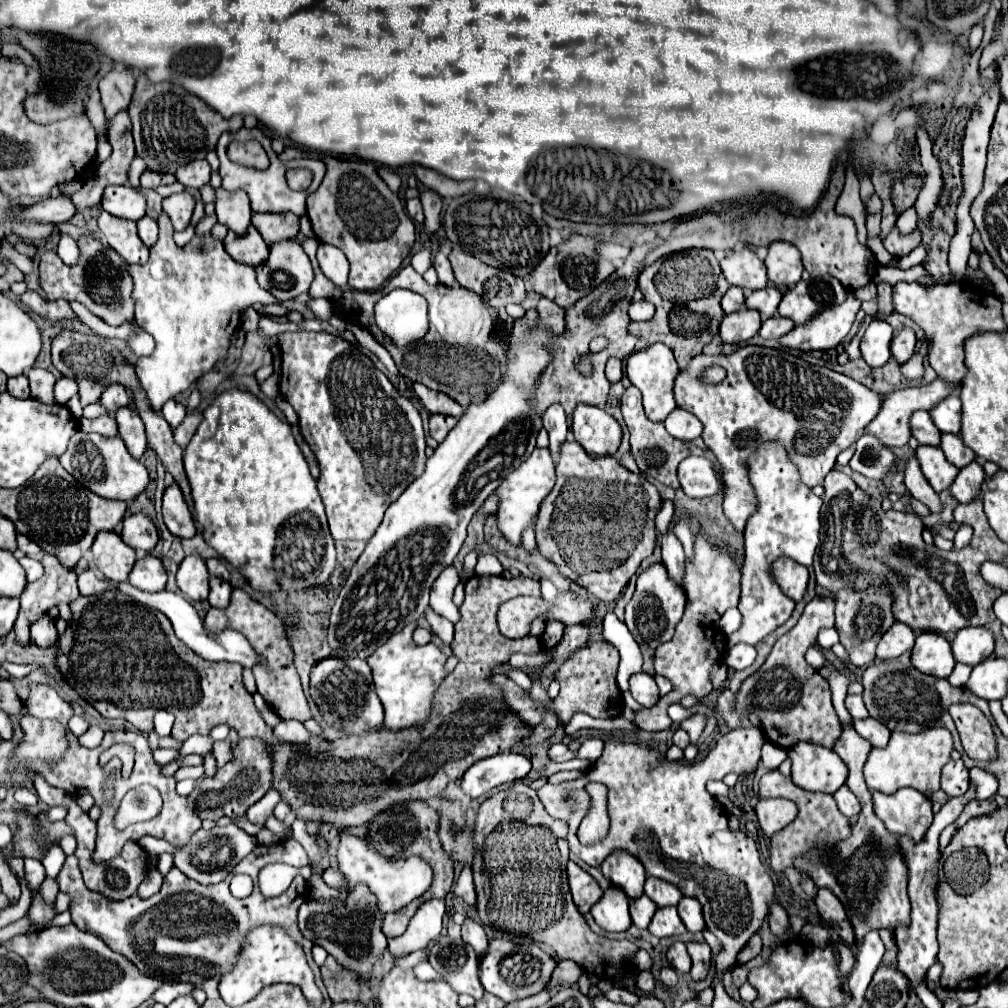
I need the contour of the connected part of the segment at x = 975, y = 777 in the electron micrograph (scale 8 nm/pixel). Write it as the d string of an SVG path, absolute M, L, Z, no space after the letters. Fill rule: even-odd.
M972 768L970 776L972 776L972 782L976 784L976 798L978 800L986 800L986 798L996 794L998 780L996 780L994 774L990 774L990 772L982 770L982 768Z

